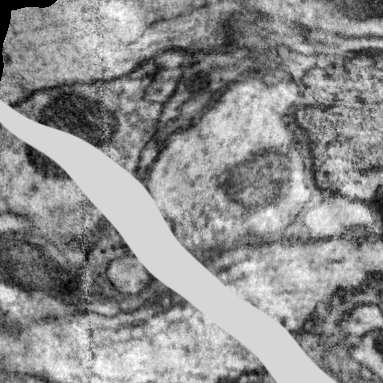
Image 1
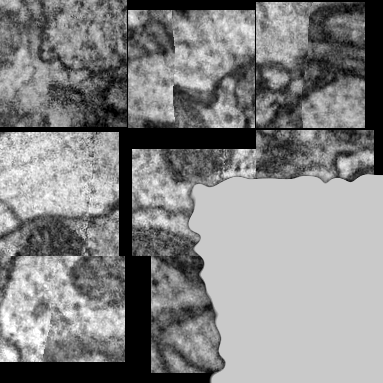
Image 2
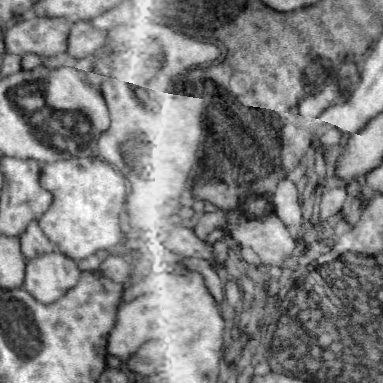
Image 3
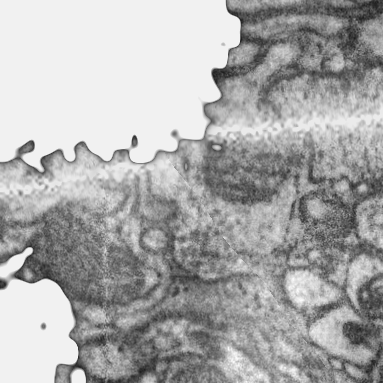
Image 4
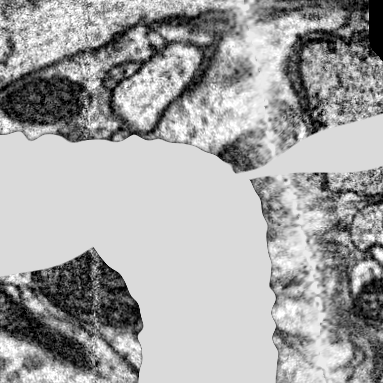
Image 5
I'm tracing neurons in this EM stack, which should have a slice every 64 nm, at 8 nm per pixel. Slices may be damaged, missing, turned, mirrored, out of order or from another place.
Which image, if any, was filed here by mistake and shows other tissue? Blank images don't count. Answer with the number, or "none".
3

